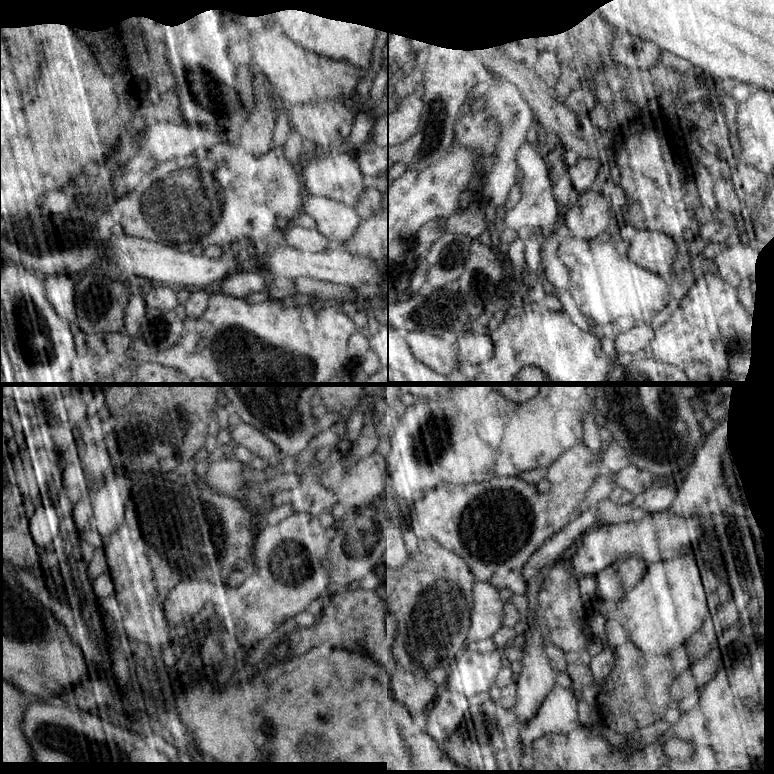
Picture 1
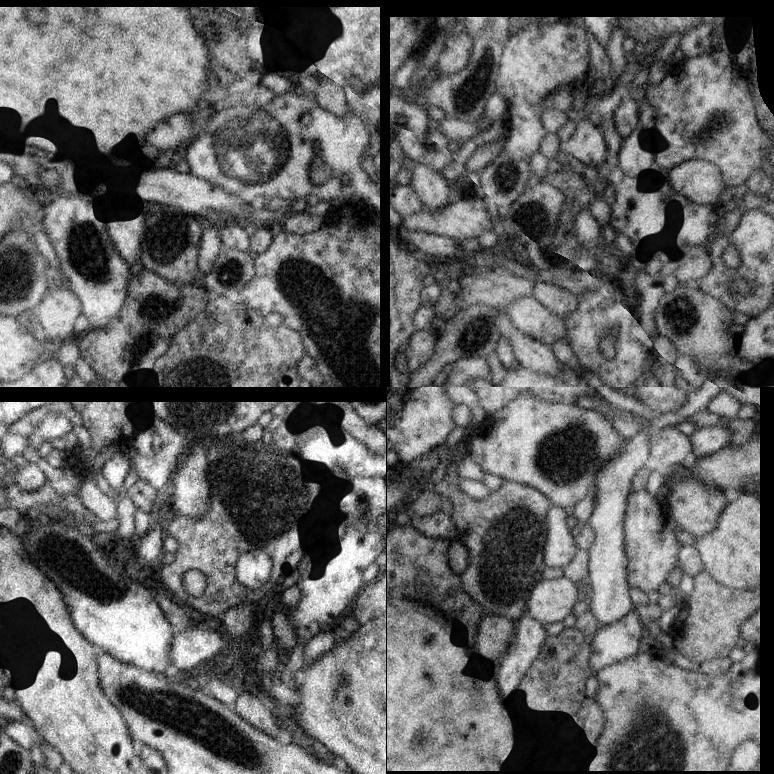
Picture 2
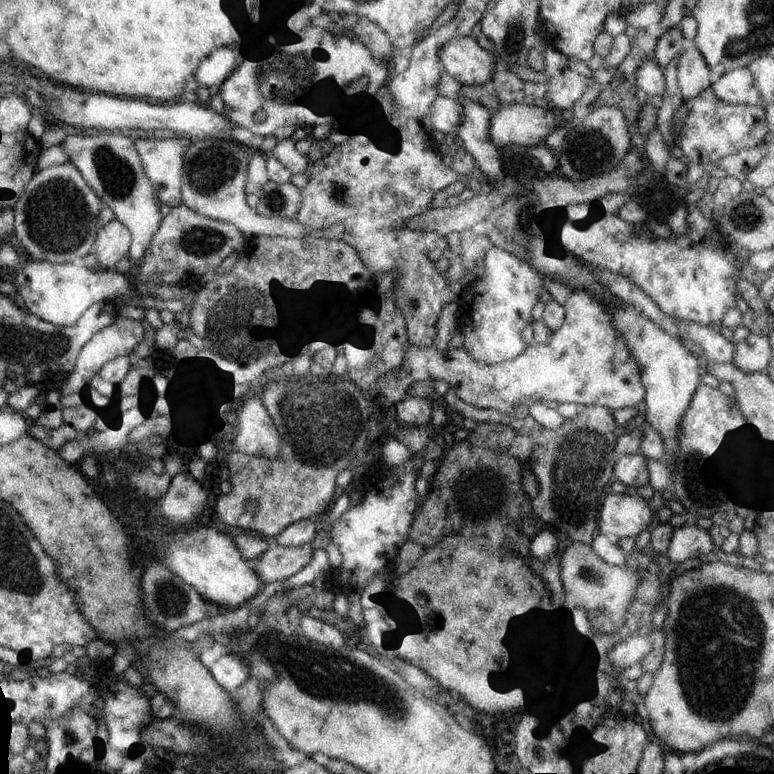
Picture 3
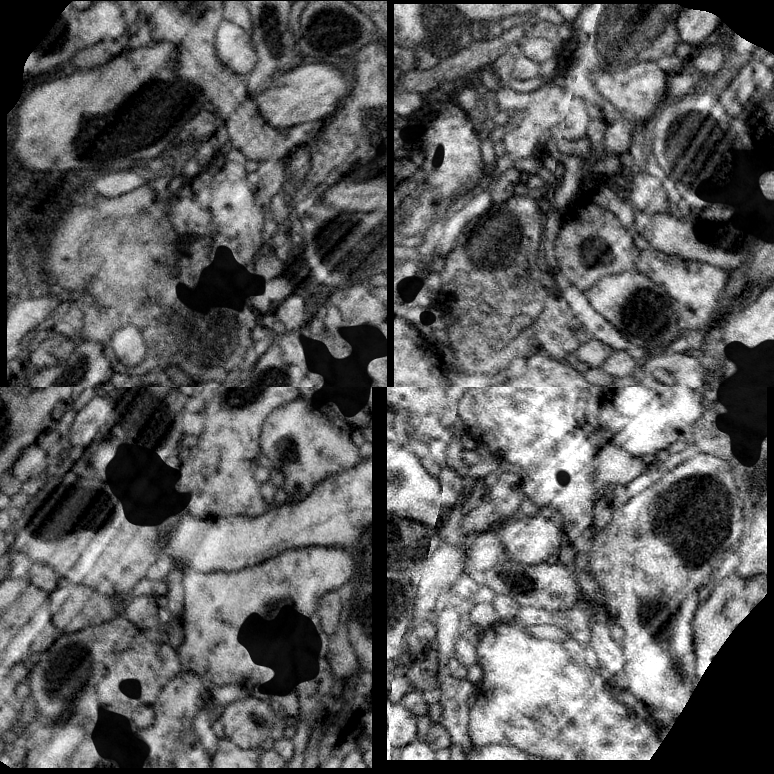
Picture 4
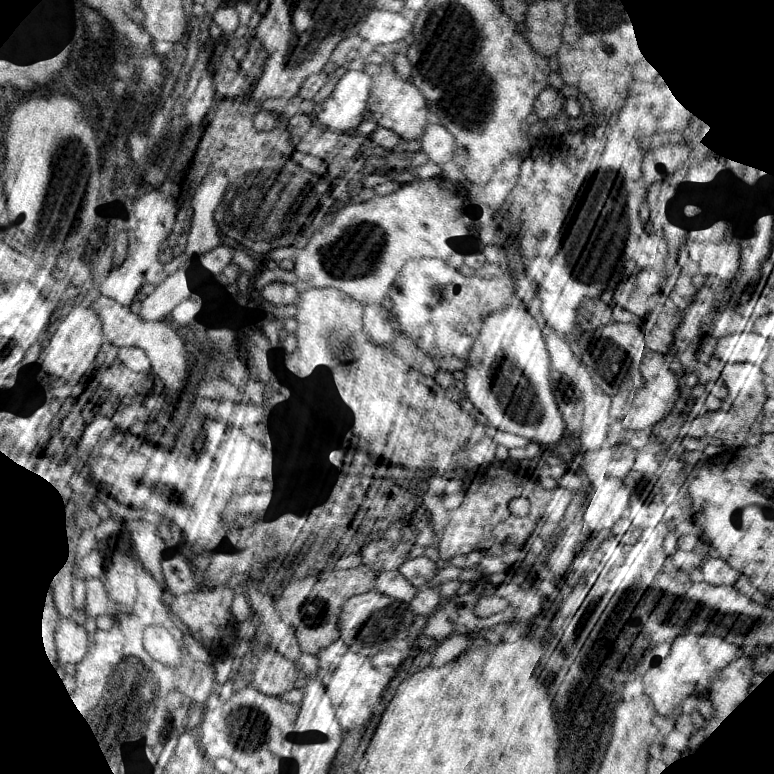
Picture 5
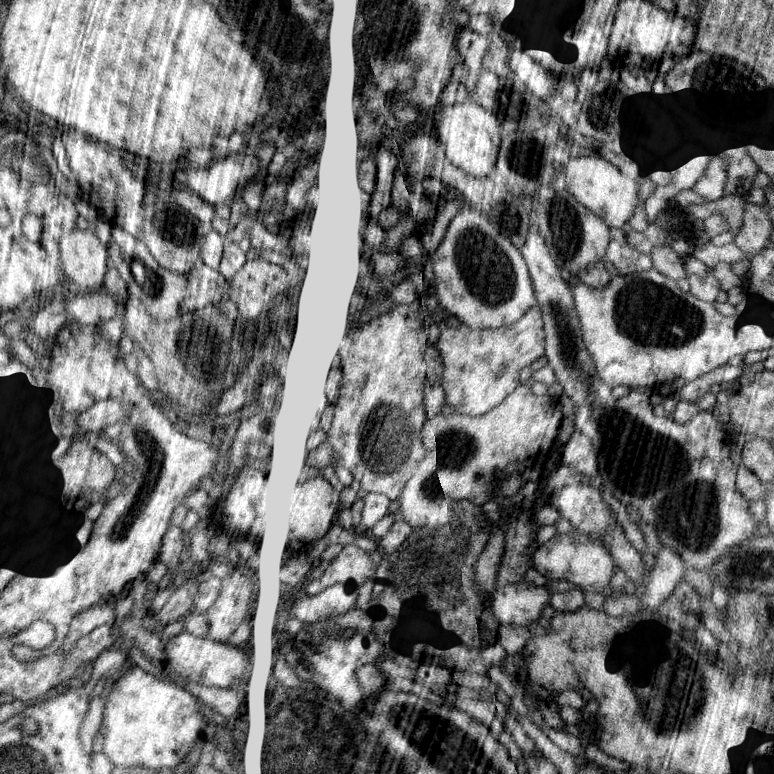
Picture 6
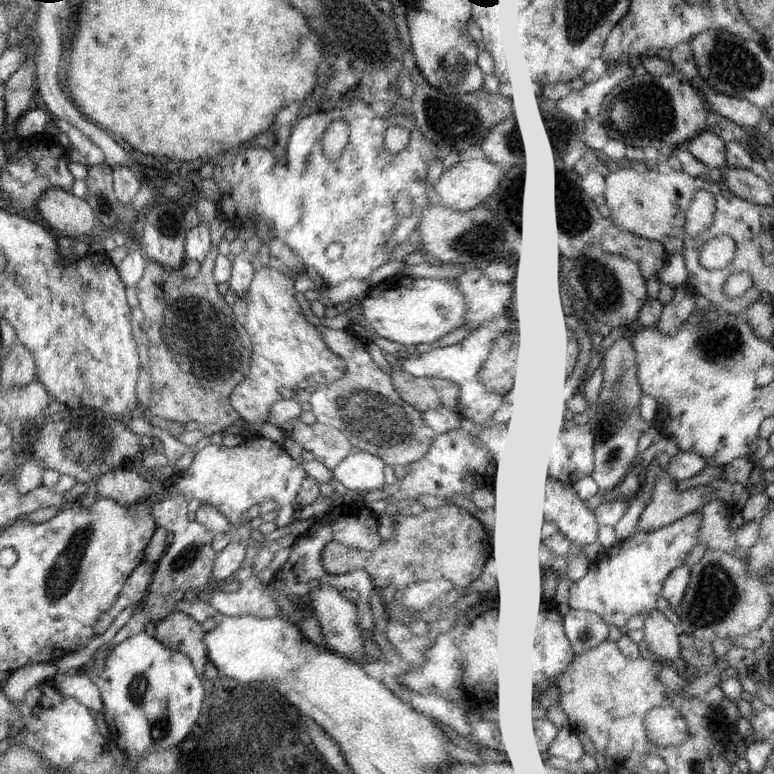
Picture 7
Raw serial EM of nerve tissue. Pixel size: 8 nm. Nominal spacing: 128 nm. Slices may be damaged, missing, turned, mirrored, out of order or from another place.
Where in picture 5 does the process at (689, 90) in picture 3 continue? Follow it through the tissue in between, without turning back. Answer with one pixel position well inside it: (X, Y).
(732, 427)

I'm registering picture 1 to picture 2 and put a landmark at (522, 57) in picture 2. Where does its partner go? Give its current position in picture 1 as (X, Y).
(473, 125)

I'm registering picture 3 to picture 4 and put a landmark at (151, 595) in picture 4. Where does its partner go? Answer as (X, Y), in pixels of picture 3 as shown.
(722, 363)

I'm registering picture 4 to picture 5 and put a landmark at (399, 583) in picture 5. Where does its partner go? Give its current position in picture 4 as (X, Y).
(596, 336)

